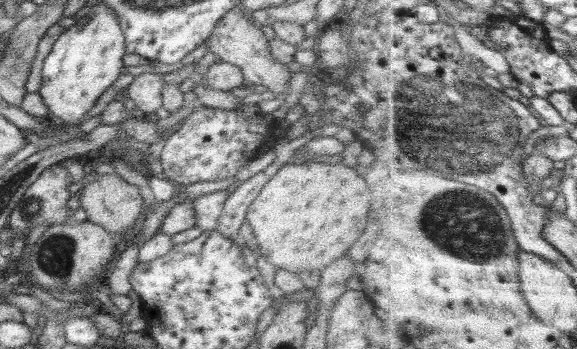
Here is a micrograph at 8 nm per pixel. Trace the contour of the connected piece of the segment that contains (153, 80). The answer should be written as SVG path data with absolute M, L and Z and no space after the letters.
M144 73L134 77L132 84L127 87L127 97L135 102L138 114L155 113L159 108L163 107L161 90L163 89L163 77L160 73Z

